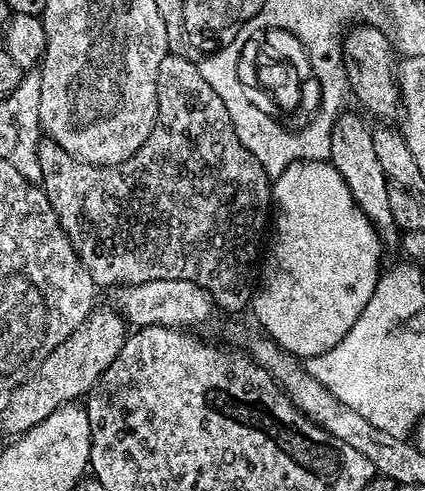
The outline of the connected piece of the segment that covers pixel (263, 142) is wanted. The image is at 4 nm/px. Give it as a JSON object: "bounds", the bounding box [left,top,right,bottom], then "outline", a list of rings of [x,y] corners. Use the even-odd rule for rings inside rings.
{"bounds":[200,29,286,177],"outline":[[[239,29],[231,43],[218,48],[214,54],[205,56],[201,60],[200,66],[204,73],[204,81],[208,81],[208,85],[212,85],[212,89],[216,89],[216,93],[220,93],[220,101],[224,101],[224,109],[228,109],[228,117],[232,117],[236,137],[240,137],[244,149],[248,149],[248,153],[252,153],[254,160],[266,170],[267,175],[277,177],[280,173],[284,173],[284,169],[280,169],[280,167],[286,167],[278,163],[278,149],[284,147],[284,145],[280,145],[281,128],[277,124],[270,123],[270,119],[266,115],[262,115],[261,111],[258,111],[258,107],[254,107],[254,103],[249,103],[245,91],[242,91],[242,87],[238,85],[238,79],[234,79],[234,66],[239,62],[242,39],[246,39],[246,32],[244,29]]]}

